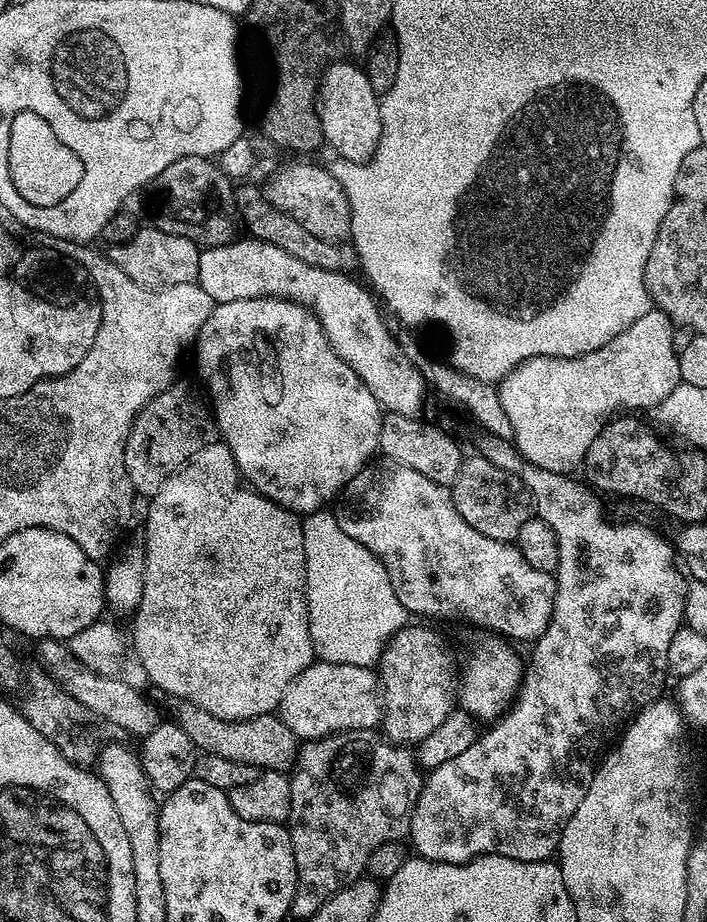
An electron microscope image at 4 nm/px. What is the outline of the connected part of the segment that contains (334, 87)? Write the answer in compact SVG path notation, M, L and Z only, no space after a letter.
M332 62L325 68L318 93L320 125L327 147L332 147L339 159L367 164L376 155L382 134L380 102L381 97L370 86L368 73L363 67Z

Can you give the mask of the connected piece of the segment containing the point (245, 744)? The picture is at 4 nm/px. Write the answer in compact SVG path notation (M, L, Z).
M184 702L179 707L180 728L190 734L190 742L194 742L200 752L218 754L222 758L243 762L246 766L254 766L265 772L287 773L297 763L298 737L286 727L279 715L251 716L249 720L223 720L221 716L210 714L197 704Z

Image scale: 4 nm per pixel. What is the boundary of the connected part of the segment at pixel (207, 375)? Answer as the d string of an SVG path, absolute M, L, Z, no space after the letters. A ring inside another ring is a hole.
M267 296L216 304L195 338L195 348L196 368L208 387L219 435L234 454L241 477L268 500L297 514L319 512L377 455L382 405L328 345L322 326L303 305Z

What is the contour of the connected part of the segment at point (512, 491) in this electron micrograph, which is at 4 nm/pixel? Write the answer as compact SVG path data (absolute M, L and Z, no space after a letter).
M483 454L465 455L450 491L458 514L488 538L515 541L518 530L534 516L532 491L513 472L507 472Z

